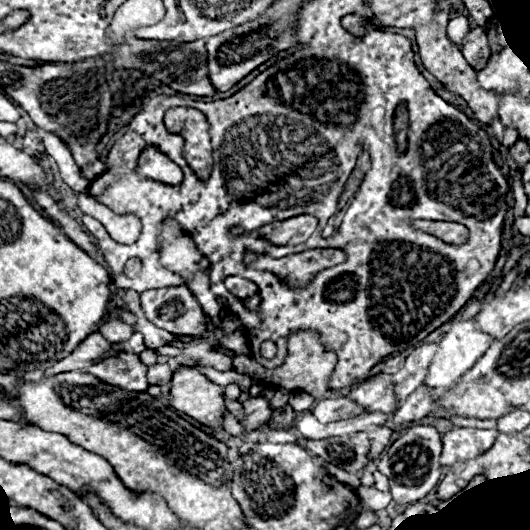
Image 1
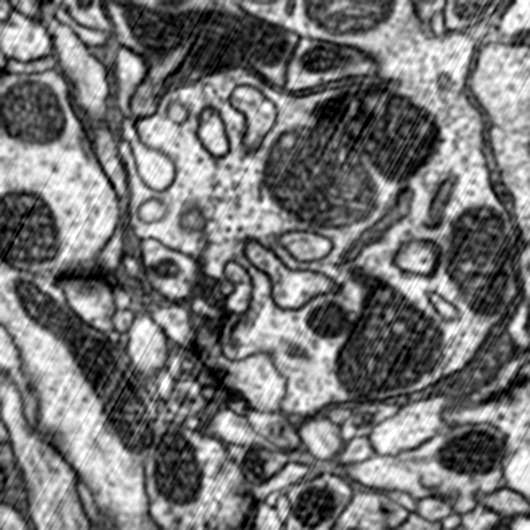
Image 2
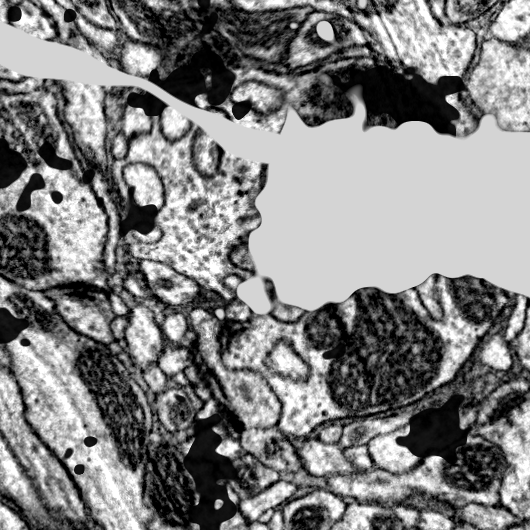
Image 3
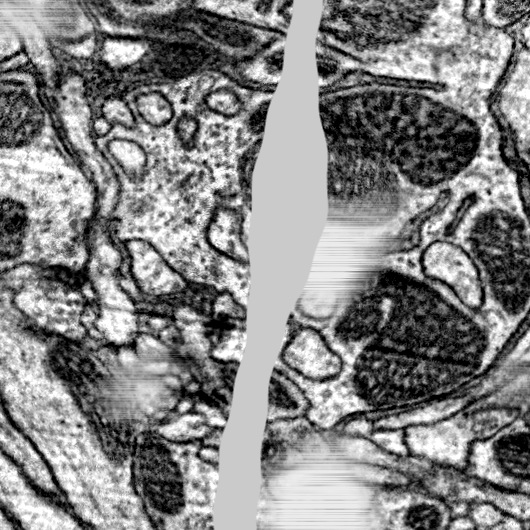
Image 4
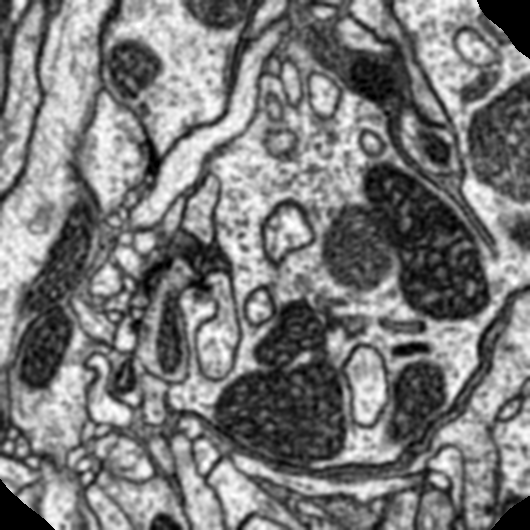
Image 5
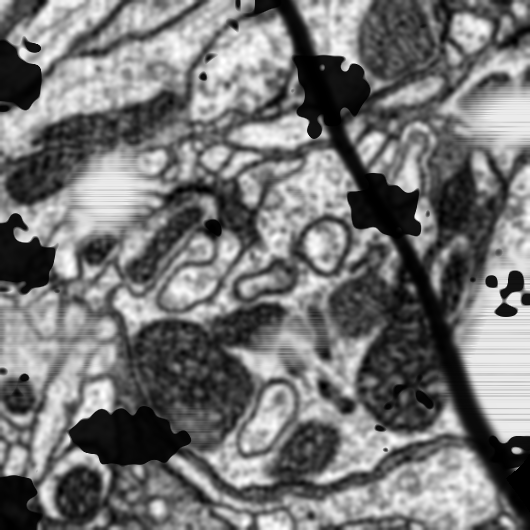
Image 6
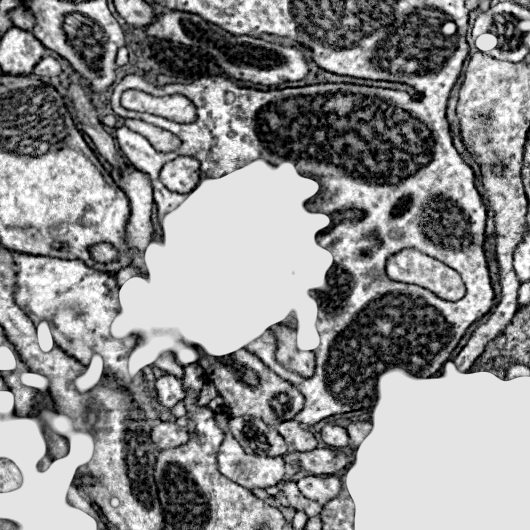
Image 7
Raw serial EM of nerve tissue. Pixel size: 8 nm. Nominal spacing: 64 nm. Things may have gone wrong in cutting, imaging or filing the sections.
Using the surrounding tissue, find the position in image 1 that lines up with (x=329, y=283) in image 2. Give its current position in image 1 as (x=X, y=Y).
(x=331, y=255)

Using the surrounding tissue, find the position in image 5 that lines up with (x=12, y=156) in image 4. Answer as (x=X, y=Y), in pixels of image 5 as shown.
(x=192, y=23)

